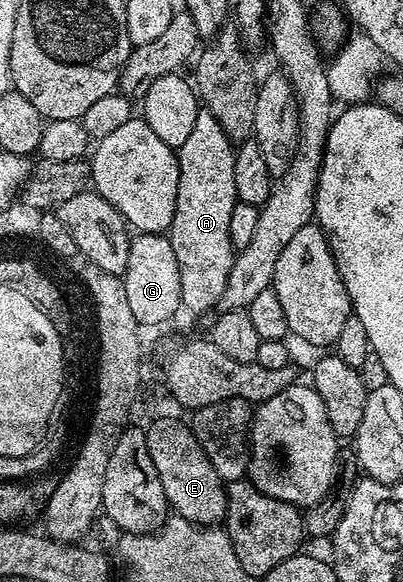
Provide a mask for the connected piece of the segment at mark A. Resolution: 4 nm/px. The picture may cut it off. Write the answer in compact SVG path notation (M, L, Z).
M205 108L200 109L197 124L193 124L193 133L186 138L185 144L177 147L177 204L169 237L173 252L177 255L177 268L181 272L181 300L184 311L192 310L195 314L203 314L211 309L214 311L225 292L225 284L229 284L229 272L233 268L237 253L235 245L229 240L229 219L233 216L237 201L237 183L233 181L235 152L236 147L221 128L221 124L217 124L215 117Z

